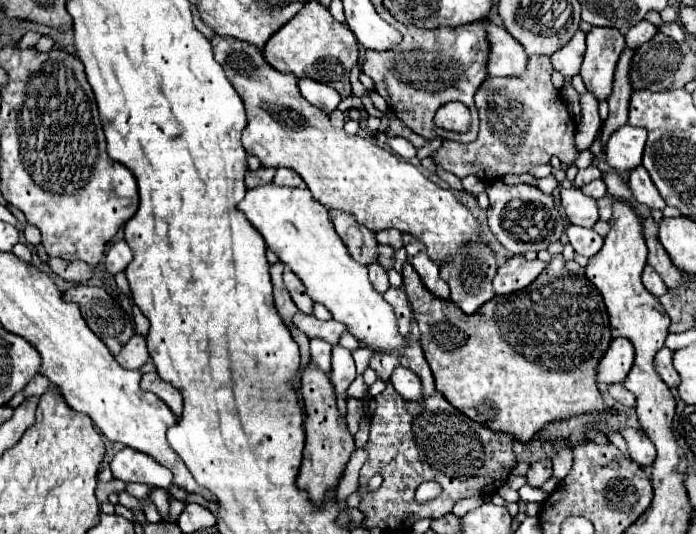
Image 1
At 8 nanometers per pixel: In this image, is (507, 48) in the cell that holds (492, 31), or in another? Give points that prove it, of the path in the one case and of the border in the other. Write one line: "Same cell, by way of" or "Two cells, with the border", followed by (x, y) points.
Same cell, by way of (503, 38)

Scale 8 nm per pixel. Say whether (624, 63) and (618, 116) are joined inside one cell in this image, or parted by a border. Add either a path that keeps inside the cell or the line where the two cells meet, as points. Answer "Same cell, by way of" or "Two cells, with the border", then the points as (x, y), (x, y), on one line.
Same cell, by way of (620, 114)

